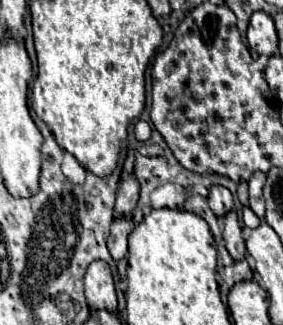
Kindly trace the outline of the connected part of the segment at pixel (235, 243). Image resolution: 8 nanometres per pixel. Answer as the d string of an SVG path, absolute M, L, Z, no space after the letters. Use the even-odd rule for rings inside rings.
M228 211L224 217L222 217L222 223L224 223L224 229L222 229L222 237L224 237L224 245L228 249L228 253L238 261L238 259L244 259L246 257L246 245L244 245L244 239L242 239L242 229L238 225L238 215L236 211Z

